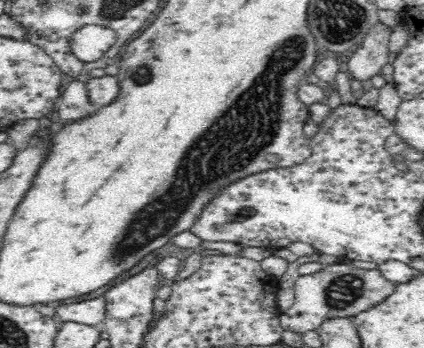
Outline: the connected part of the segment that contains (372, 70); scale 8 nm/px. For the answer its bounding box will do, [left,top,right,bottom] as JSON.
[348,23,391,80]

